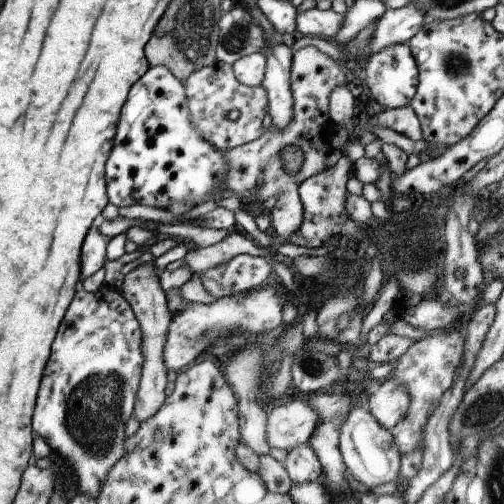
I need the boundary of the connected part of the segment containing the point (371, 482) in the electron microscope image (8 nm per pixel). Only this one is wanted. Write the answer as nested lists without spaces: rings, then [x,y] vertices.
[[[352,404],[345,424],[340,430],[339,450],[348,474],[367,486],[370,491],[375,486],[385,483],[400,483],[399,469],[402,455],[394,443],[391,432],[374,419],[367,406]]]

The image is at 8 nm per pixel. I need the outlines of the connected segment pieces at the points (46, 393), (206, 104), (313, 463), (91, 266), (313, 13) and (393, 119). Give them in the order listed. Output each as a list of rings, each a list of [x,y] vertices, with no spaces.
[[[80,284],[75,298],[62,320],[56,340],[52,344],[52,354],[42,376],[38,402],[34,410],[32,426],[41,438],[62,457],[62,462],[72,465],[71,476],[77,481],[78,492],[87,493],[97,500],[101,485],[112,466],[125,456],[125,425],[133,416],[135,399],[141,380],[143,353],[141,327],[133,309],[124,297],[102,295],[100,291],[86,292]]]
[[[216,61],[210,67],[202,68],[194,72],[186,81],[185,94],[189,100],[189,114],[191,123],[201,132],[201,135],[210,145],[219,150],[228,150],[257,140],[265,131],[272,128],[269,101],[266,90],[260,87],[248,87],[237,82],[233,74],[233,66]]]
[[[308,443],[300,444],[288,451],[288,458],[283,463],[292,485],[317,483],[322,479],[323,469],[315,451]]]
[[[102,214],[98,216],[98,222],[92,224],[86,242],[82,246],[82,266],[81,266],[81,282],[87,277],[92,276],[100,268],[105,266],[107,262],[107,245],[108,240],[100,233],[100,222],[104,218]]]
[[[319,5],[312,10],[300,12],[295,17],[297,35],[333,40],[343,24],[344,15],[336,14],[327,5]]]
[[[410,105],[400,109],[386,109],[368,123],[371,124],[370,127],[381,125],[383,128],[390,128],[412,141],[425,141],[419,119]]]

